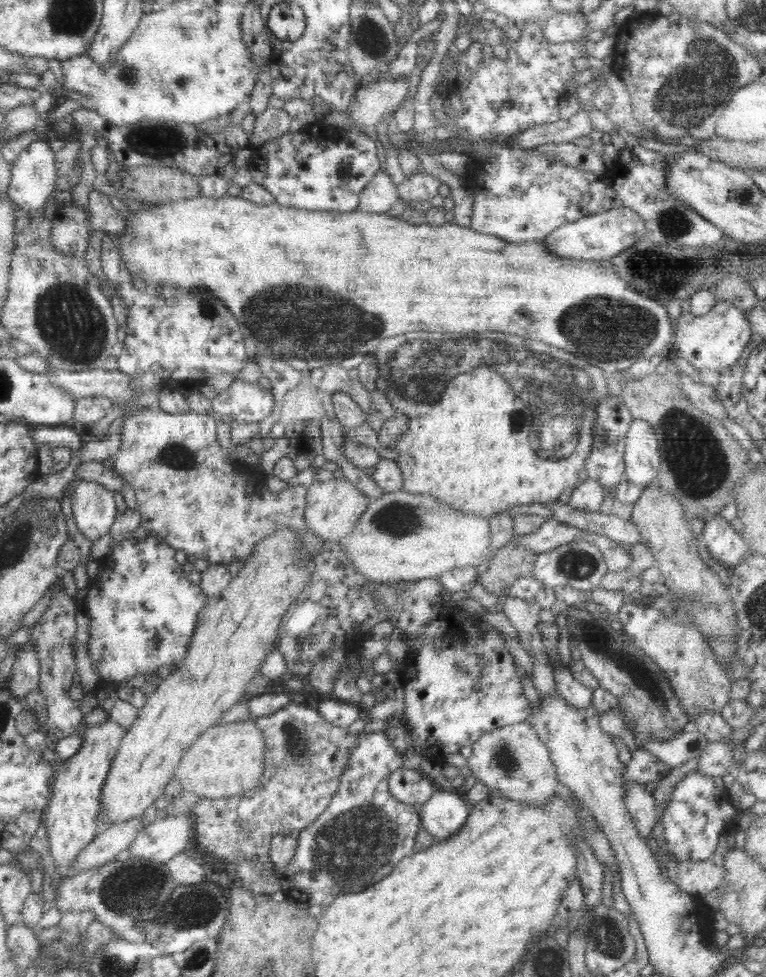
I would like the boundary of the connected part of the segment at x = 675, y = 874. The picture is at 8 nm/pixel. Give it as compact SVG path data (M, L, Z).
M711 859L673 862L670 876L682 891L690 894L709 893L720 885L726 876L726 867Z

